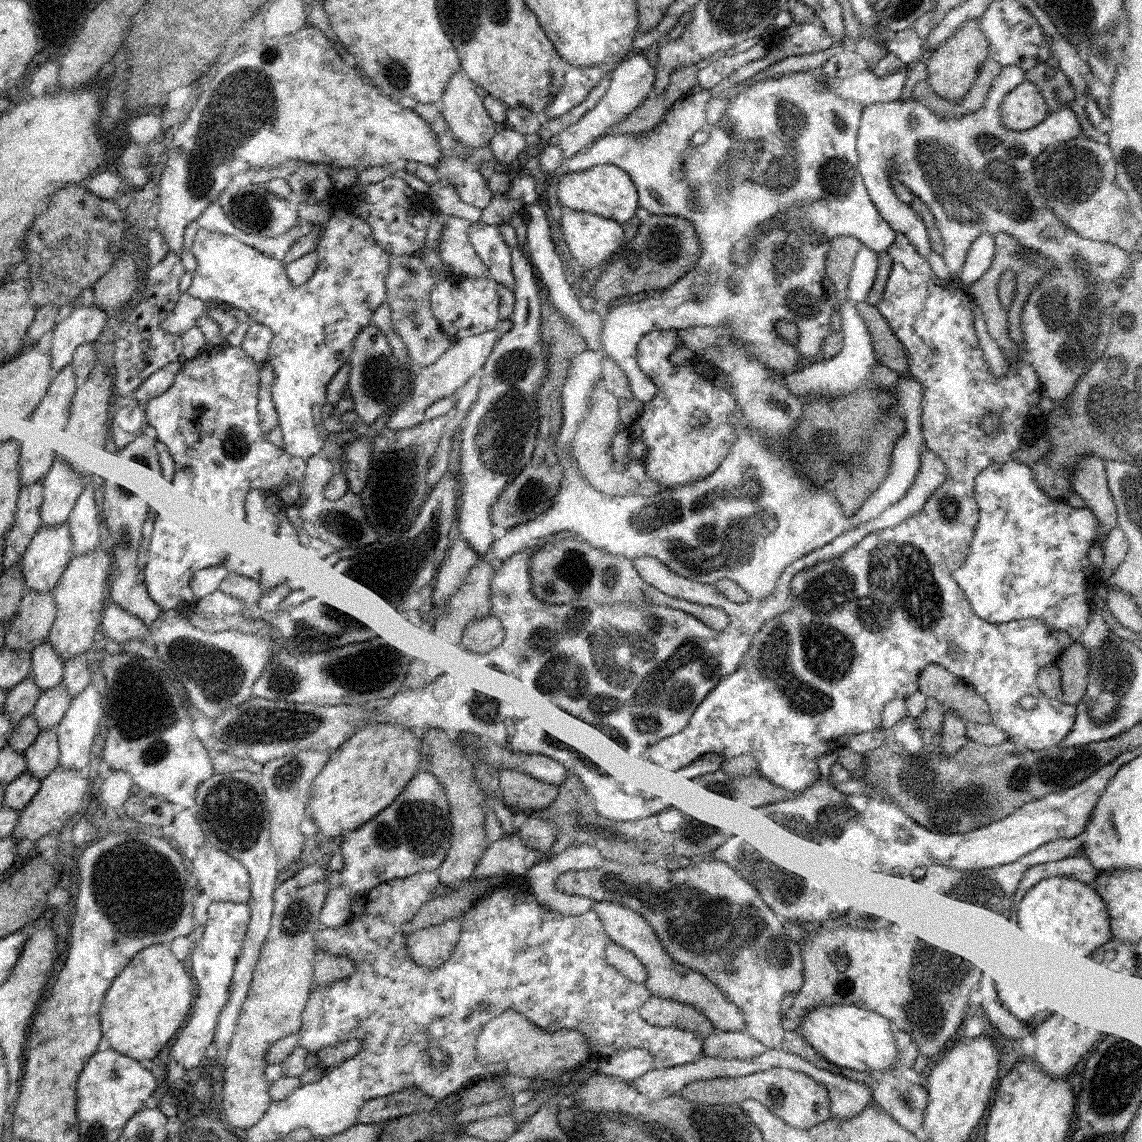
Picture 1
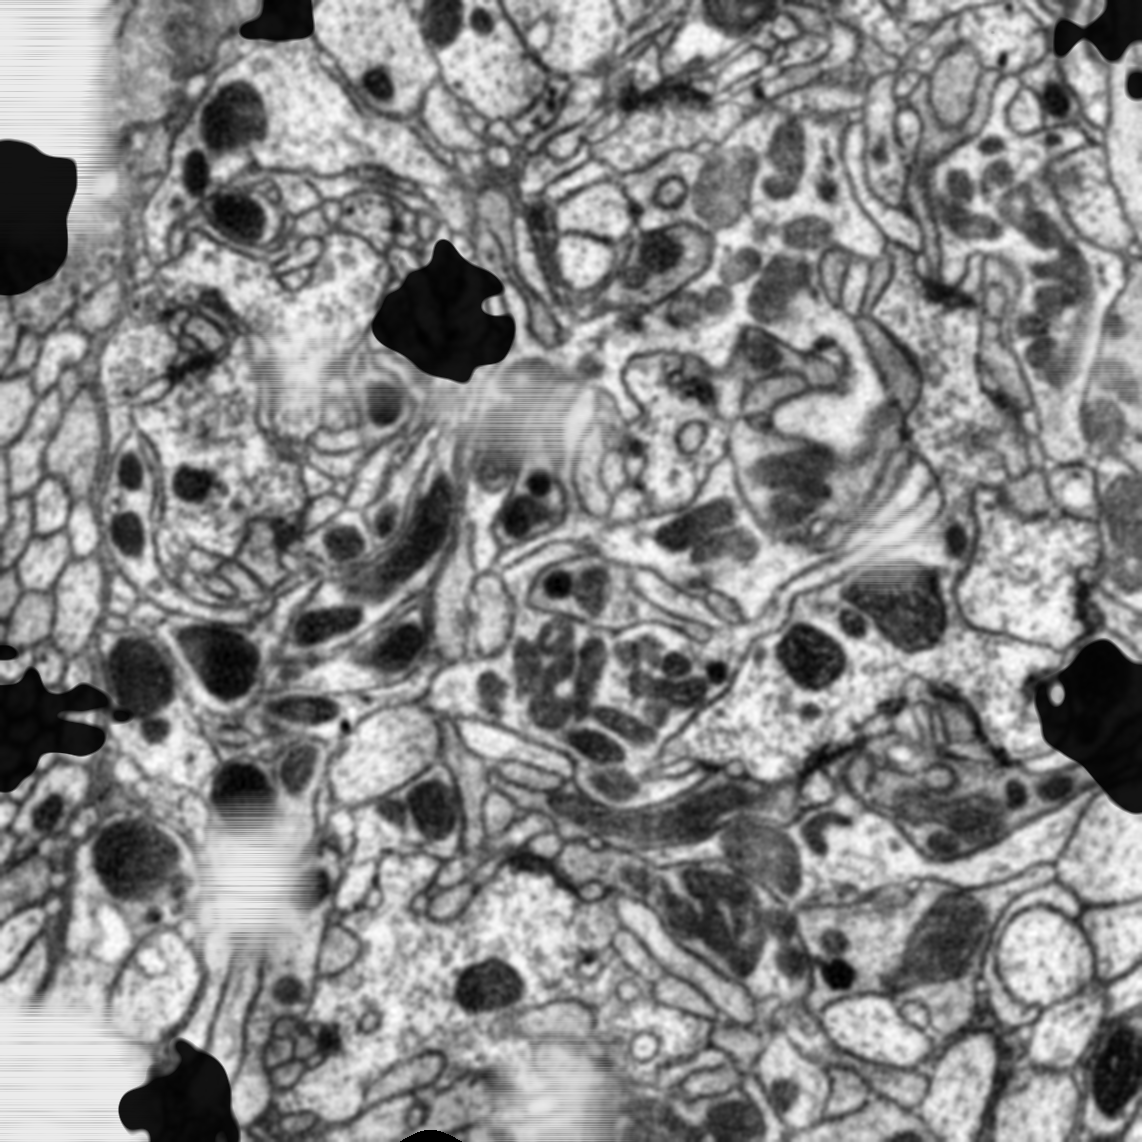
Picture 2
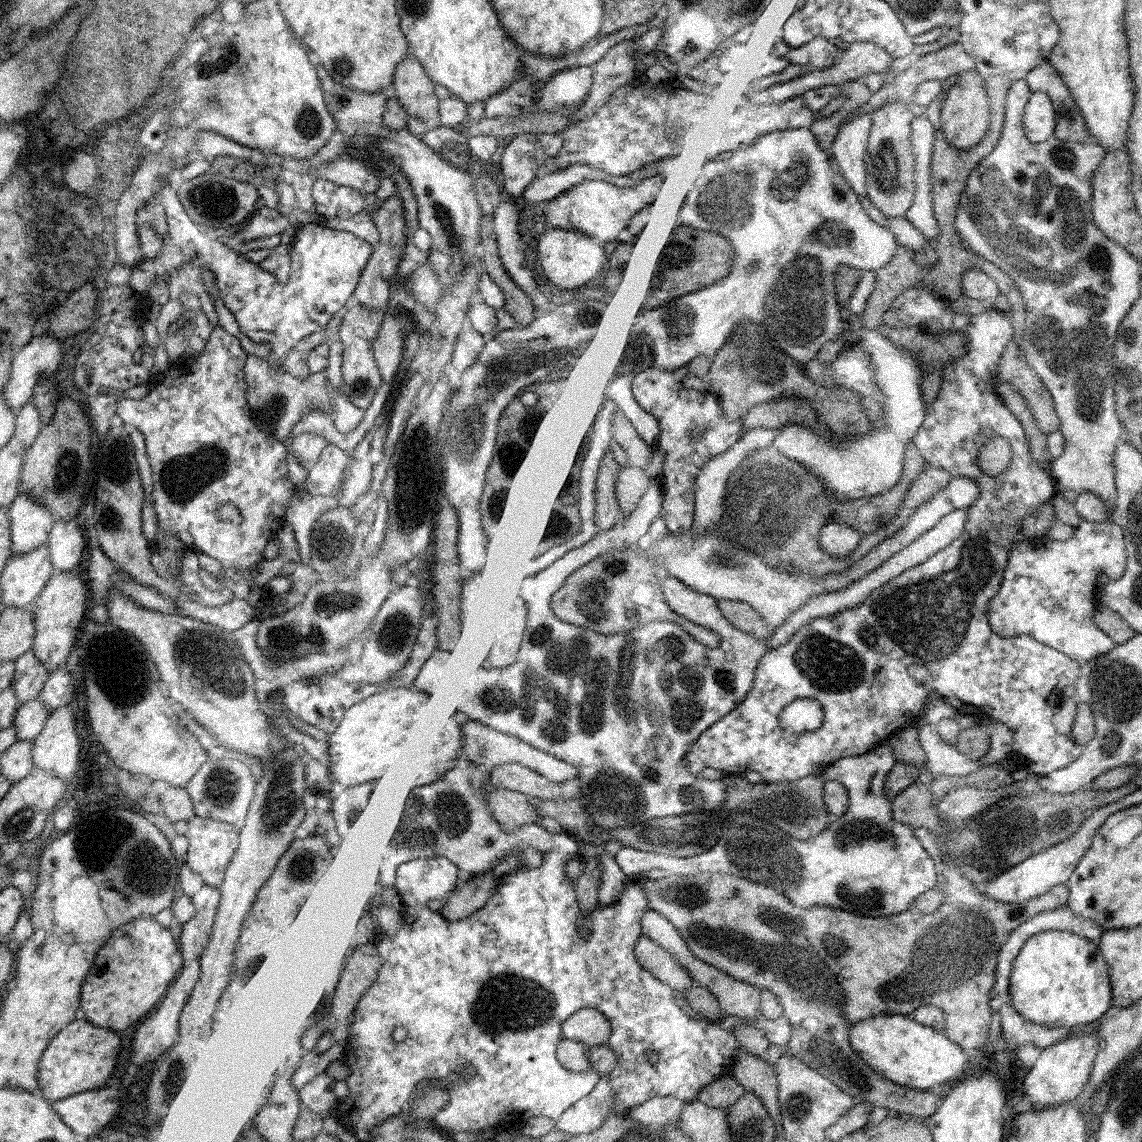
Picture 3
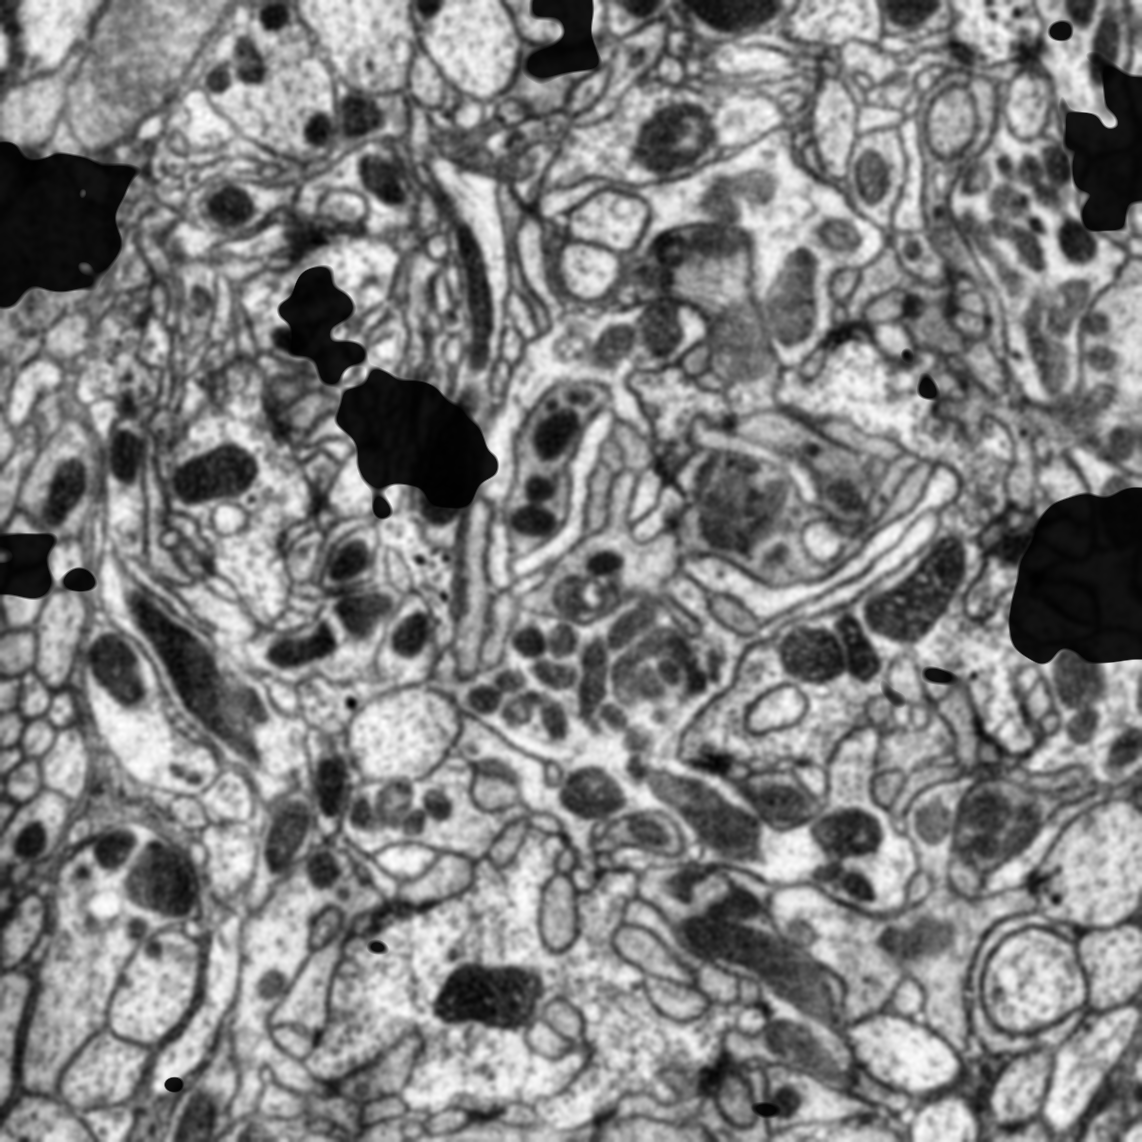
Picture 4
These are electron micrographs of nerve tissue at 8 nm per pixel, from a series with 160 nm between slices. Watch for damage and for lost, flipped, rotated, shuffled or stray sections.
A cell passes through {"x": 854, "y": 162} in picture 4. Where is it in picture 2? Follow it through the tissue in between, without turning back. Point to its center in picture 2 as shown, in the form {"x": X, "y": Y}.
{"x": 886, "y": 172}

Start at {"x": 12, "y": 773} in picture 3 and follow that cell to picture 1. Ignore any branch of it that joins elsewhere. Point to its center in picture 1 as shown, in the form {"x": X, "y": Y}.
{"x": 44, "y": 756}

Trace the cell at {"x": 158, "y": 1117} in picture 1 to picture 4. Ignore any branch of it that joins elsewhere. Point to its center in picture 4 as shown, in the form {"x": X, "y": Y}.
{"x": 112, "y": 1126}

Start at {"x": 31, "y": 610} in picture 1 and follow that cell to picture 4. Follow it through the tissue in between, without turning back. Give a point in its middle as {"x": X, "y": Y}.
{"x": 15, "y": 653}

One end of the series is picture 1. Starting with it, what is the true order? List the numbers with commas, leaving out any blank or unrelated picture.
1, 2, 3, 4

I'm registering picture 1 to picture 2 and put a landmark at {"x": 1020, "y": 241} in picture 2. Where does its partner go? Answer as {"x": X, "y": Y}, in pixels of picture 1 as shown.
{"x": 1023, "y": 235}

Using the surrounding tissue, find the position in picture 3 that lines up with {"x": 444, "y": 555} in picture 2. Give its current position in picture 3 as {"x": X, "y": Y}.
{"x": 424, "y": 545}

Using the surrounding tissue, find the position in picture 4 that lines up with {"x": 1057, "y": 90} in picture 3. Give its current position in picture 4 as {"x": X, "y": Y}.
{"x": 1044, "y": 84}

